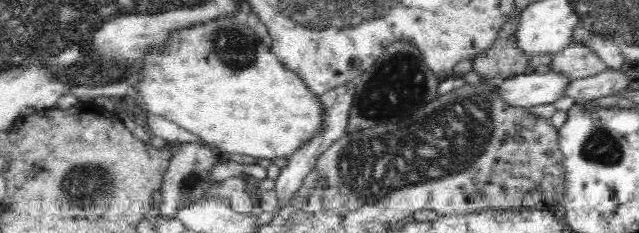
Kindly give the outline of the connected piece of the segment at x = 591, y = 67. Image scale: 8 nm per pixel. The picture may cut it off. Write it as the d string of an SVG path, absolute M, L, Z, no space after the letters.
M573 41L565 49L556 52L550 63L553 71L565 71L572 79L579 79L595 75L606 69L601 56L588 45Z

